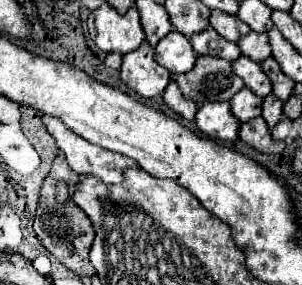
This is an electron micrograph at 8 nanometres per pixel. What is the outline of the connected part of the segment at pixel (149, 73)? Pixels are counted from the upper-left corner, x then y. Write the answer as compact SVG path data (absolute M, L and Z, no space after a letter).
M143 41L139 49L123 55L121 79L141 97L155 97L167 87L171 75L153 59L153 47Z

